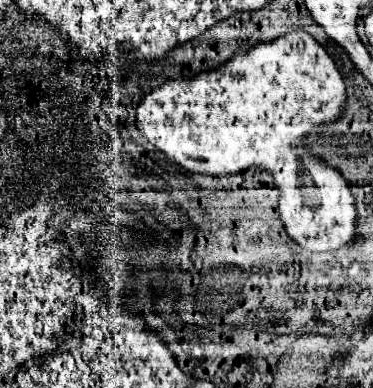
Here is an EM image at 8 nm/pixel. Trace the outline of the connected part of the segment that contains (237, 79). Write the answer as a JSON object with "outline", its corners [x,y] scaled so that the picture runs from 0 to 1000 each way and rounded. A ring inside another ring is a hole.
{"outline":[[[796,77],[721,106],[689,111],[662,137],[635,137],[587,178],[534,188],[507,209],[448,209],[410,229],[367,281],[367,332],[458,415],[491,436],[544,451],[601,454],[673,428],[710,430],[753,497],[748,549],[775,611],[818,637],[818,652],[898,652],[946,621],[952,523],[925,456],[834,405],[812,379],[818,348],[877,332],[920,291],[925,214],[877,131],[820,82]],[[633,415],[633,425],[587,425]]]}

